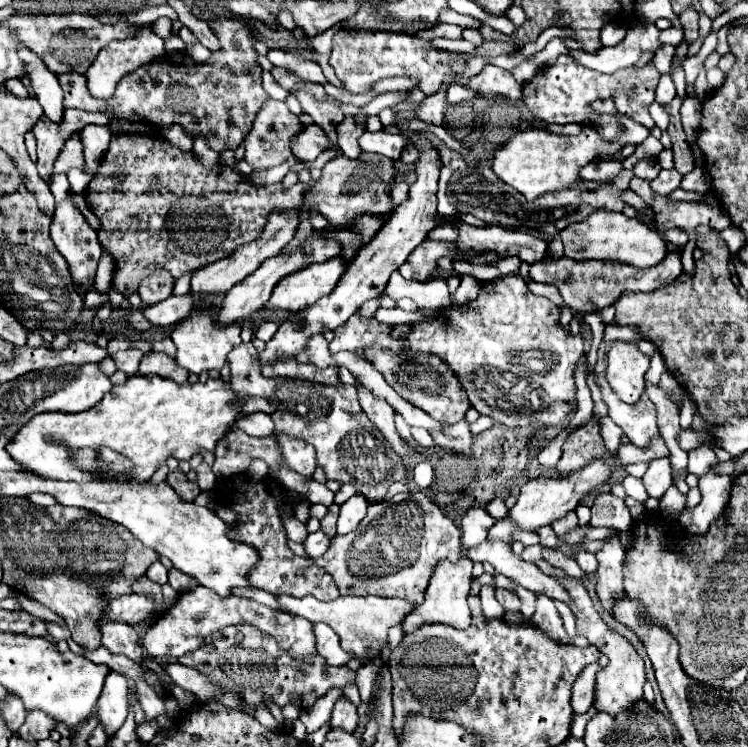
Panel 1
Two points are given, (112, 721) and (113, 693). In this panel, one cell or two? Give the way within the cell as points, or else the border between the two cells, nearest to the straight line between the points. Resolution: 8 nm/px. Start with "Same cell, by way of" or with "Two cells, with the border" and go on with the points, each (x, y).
Same cell, by way of (118, 715)

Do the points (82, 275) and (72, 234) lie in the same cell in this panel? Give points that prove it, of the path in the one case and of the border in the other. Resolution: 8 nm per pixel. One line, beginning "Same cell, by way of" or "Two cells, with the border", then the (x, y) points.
Same cell, by way of (77, 269)

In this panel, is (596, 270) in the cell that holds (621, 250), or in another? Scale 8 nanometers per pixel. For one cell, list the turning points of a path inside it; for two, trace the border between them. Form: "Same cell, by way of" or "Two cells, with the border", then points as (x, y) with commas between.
Two cells, with the border (565, 256), (576, 261), (619, 261), (635, 268), (645, 269), (659, 265), (667, 257), (671, 249)

